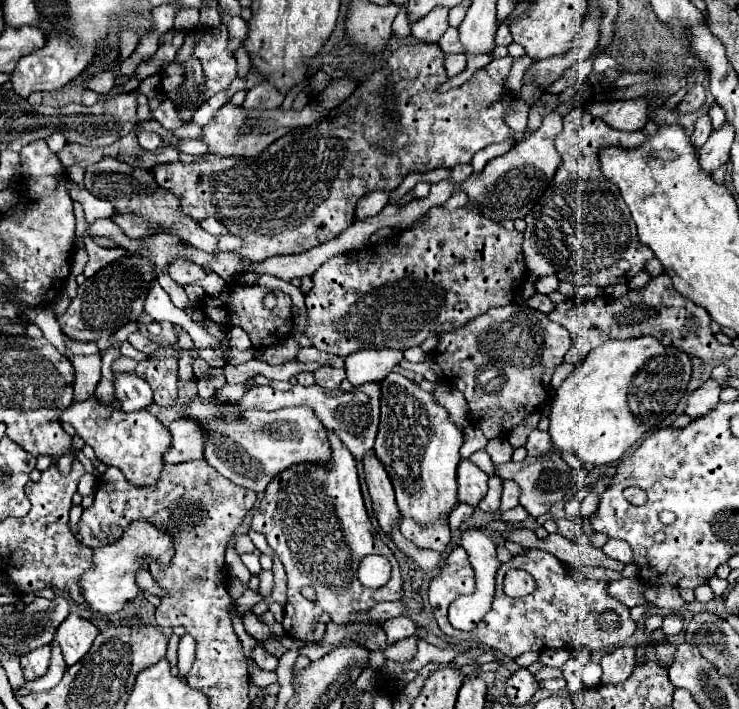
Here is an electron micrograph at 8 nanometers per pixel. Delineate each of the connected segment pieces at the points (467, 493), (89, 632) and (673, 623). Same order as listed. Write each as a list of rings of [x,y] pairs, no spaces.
[[[460,460],[456,478],[458,478],[458,500],[468,502],[472,506],[478,506],[478,502],[486,494],[488,474],[482,472],[470,460]]]
[[[72,612],[56,630],[56,640],[62,650],[66,666],[76,664],[90,650],[96,636],[98,628],[90,620]]]
[[[670,614],[664,618],[664,624],[662,624],[662,632],[666,636],[676,636],[682,632],[682,616],[678,614]]]

